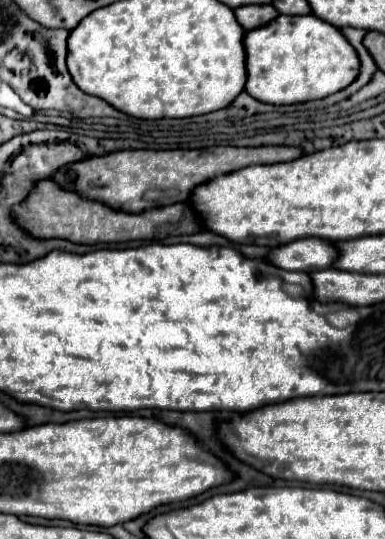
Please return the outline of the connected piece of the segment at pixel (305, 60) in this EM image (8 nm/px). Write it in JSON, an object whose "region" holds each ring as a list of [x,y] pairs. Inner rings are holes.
{"region":[[[278,16],[264,28],[248,32],[246,44],[246,92],[266,104],[298,104],[308,100],[326,98],[348,84],[360,74],[360,58],[344,34],[320,20],[308,16]]]}

